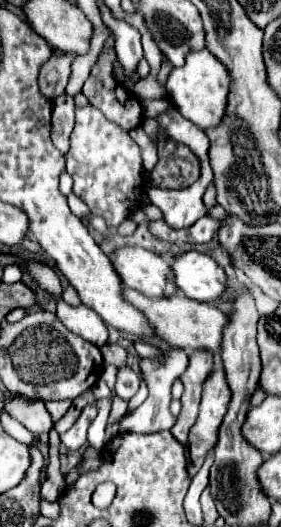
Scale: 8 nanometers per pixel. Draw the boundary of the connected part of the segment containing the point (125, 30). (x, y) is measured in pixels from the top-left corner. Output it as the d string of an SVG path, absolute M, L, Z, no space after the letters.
M108 21L106 25L116 37L116 53L118 53L118 63L124 71L124 79L130 81L138 69L138 61L144 57L140 31L128 25L126 21Z

